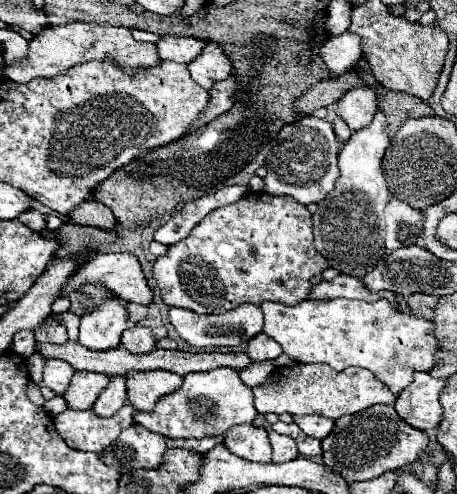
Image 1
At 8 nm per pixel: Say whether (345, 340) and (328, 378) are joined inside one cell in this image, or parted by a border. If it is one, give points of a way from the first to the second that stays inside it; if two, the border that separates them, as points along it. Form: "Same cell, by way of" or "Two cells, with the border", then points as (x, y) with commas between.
Two cells, with the border (295, 362), (305, 364), (327, 363), (336, 371), (344, 371), (344, 369), (353, 366), (369, 369), (376, 376), (376, 379), (384, 383), (397, 396)

